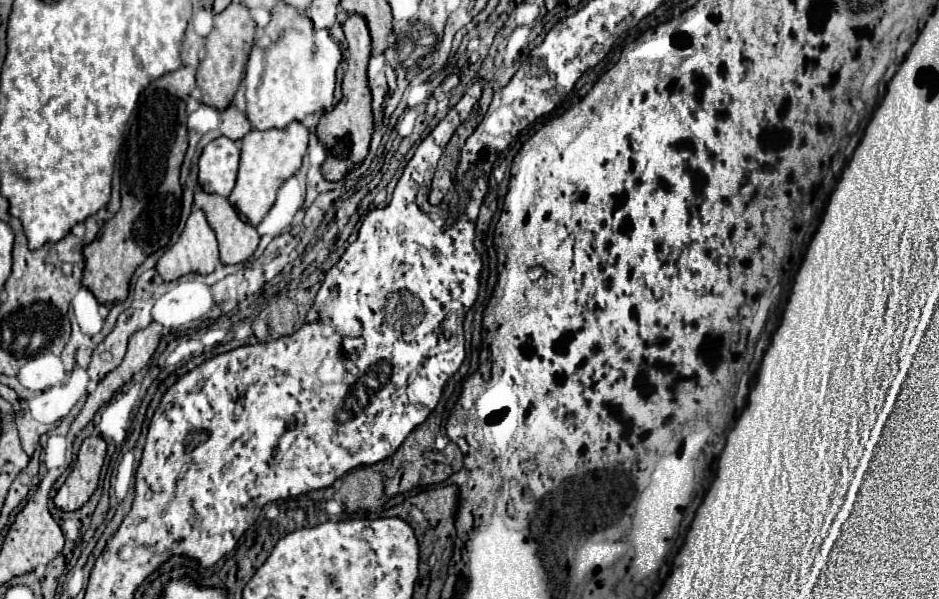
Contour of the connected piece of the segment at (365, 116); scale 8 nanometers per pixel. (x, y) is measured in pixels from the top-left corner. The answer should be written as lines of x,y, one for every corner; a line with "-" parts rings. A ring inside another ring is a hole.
349,14
343,24
345,38
349,42
349,56
347,56
347,72
343,76
343,98
341,102
327,114
323,114
317,136
327,148
327,160
321,166
325,180
341,180
349,172
361,166
369,152
369,142
373,134
373,112
371,112
371,90
367,84
367,64
371,56
371,36
367,28
367,20
361,14

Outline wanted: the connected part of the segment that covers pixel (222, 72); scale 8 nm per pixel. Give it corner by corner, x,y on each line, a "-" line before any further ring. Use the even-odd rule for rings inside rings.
229,4
221,14
215,14
215,24
205,44
205,58
201,60
197,70
197,86
203,92
201,98
203,104
215,110
225,110
231,104
239,88
245,62
249,58
249,50
253,46
253,36
255,36
255,22
245,6

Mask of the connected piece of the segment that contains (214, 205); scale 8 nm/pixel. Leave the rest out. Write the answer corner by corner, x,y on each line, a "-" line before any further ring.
195,192
195,206
207,212
207,222
215,228
223,264
239,264
253,256
259,244
257,230
243,222
227,198
219,194

